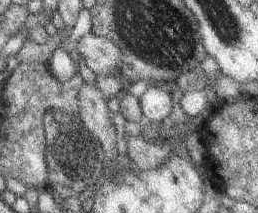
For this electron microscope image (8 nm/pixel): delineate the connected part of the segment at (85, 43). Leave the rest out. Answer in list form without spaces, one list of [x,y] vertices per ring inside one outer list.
[[[91,32],[80,37],[73,49],[94,75],[110,76],[120,66],[120,49],[110,39],[96,36]]]

